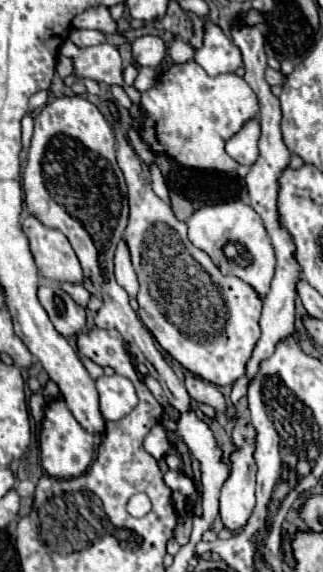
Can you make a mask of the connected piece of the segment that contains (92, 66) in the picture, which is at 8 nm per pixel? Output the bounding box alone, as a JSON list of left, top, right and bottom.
[60,40,140,104]

